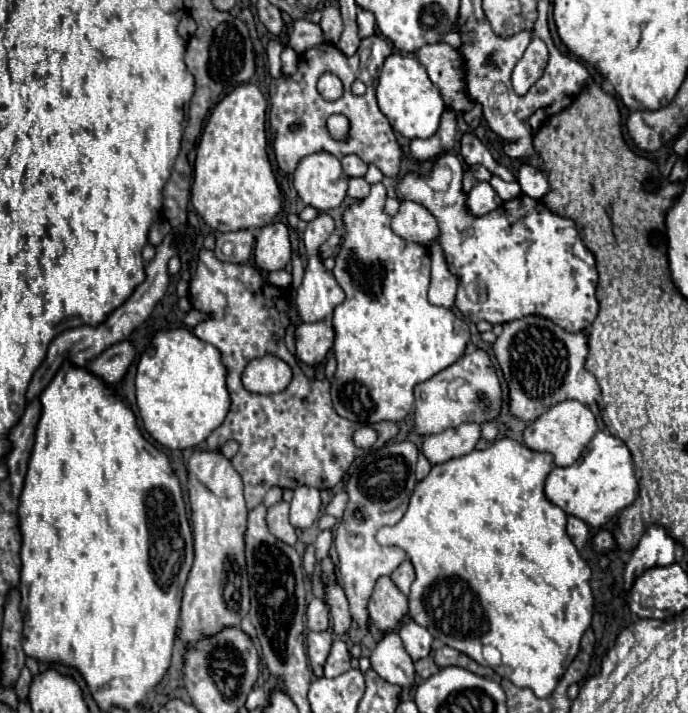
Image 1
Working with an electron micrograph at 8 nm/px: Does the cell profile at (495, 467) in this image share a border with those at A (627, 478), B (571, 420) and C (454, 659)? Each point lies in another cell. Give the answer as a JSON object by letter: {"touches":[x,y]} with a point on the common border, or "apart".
{"A":{"touches":[547,498]},"B":{"touches":[541,451]},"C":{"touches":[463,653]}}

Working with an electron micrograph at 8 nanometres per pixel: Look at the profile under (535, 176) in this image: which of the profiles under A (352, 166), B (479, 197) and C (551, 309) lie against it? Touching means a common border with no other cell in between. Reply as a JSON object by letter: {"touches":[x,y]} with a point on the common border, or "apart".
{"A":"apart","B":"apart","C":{"touches":[531,197]}}

